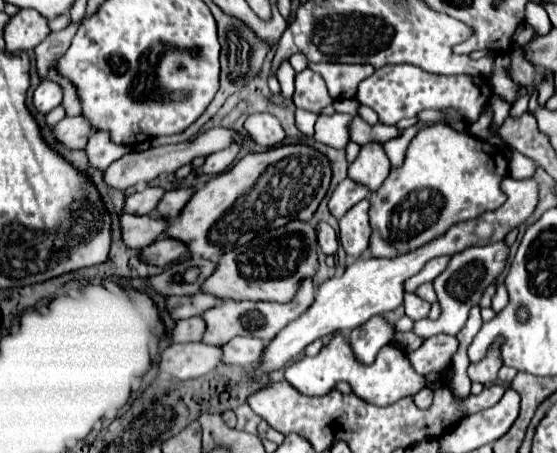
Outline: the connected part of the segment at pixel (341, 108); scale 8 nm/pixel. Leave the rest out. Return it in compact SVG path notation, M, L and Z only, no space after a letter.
M353 98L353 100L337 100L333 102L333 108L337 112L349 112L353 116L357 116L357 108L359 108L359 102Z

